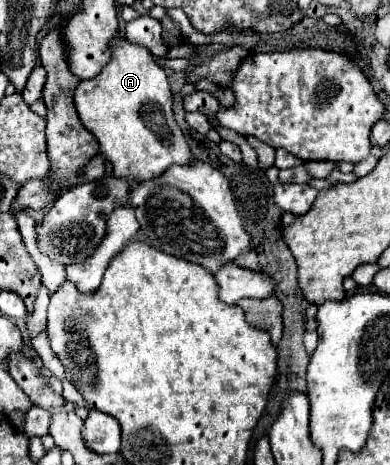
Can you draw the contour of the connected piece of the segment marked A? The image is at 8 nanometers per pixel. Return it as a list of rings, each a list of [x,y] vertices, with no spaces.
[[[123,34],[115,36],[109,42],[109,48],[111,48],[111,60],[107,62],[107,66],[95,78],[79,82],[73,94],[73,102],[83,126],[99,140],[101,152],[113,164],[113,174],[121,178],[131,178],[133,182],[139,184],[143,180],[161,176],[175,162],[187,164],[191,160],[191,150],[185,144],[183,132],[175,124],[171,110],[173,98],[163,68],[155,62],[153,54],[145,46],[129,42]]]

